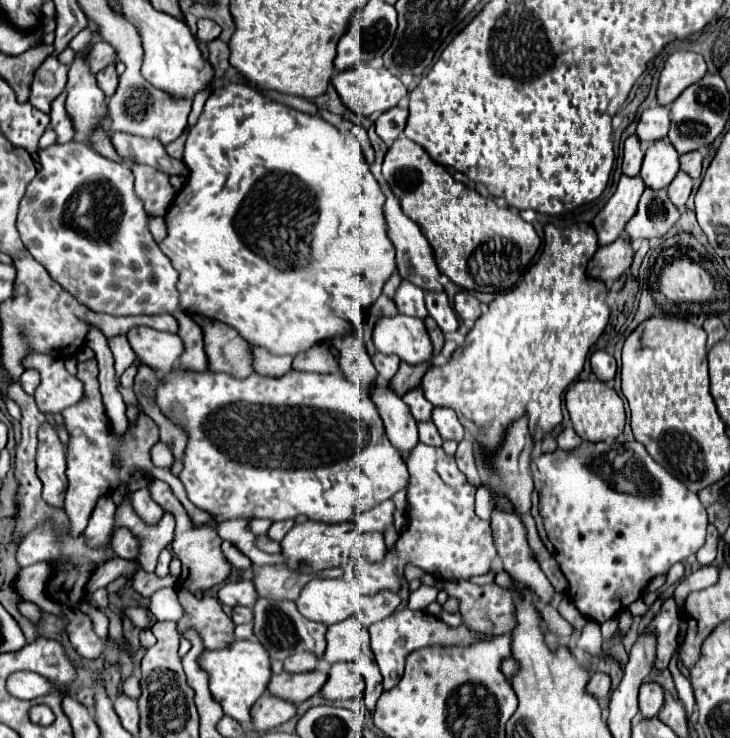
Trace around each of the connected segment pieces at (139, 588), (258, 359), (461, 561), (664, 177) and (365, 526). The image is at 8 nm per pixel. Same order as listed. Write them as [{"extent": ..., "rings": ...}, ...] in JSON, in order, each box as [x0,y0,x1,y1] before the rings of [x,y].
[{"extent":[133,570,177,598],"rings":[[[137,570],[133,576],[133,588],[141,598],[149,598],[153,592],[157,592],[159,588],[174,587],[177,578],[168,574],[163,578],[159,578],[155,573],[147,573],[145,570]]]},{"extent":[253,348,293,378],"rings":[[[253,348],[253,356],[255,356],[253,368],[261,376],[277,378],[277,376],[283,376],[291,370],[293,356],[275,356],[263,348]]]},{"extent":[363,444,495,594],"rings":[[[417,444],[407,456],[409,480],[409,524],[399,536],[395,550],[387,552],[387,558],[379,566],[363,562],[363,592],[375,594],[383,588],[399,592],[399,574],[403,574],[405,564],[415,564],[423,572],[435,578],[473,578],[489,572],[495,560],[495,546],[491,542],[489,522],[477,518],[473,512],[475,486],[471,486],[465,474],[457,468],[453,456],[447,456],[443,448]]]},{"extent":[641,138,679,190],"rings":[[[667,138],[653,142],[647,148],[641,168],[641,178],[645,180],[645,184],[655,186],[655,190],[667,188],[677,172],[679,172],[679,152],[675,150],[675,146]]]},{"extent":[355,500,395,532],"rings":[[[387,500],[383,504],[379,504],[377,508],[363,512],[355,518],[357,530],[359,532],[385,532],[391,524],[393,524],[393,512],[395,512],[395,502]]]}]

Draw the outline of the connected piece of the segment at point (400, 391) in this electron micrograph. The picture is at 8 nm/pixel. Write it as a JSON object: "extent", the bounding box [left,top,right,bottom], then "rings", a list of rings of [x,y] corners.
{"extent":[389,362,423,396],"rings":[[[401,362],[395,378],[389,382],[389,388],[397,396],[403,396],[405,392],[409,392],[409,390],[419,386],[419,378],[421,376],[423,376],[423,364],[419,364],[419,366],[407,366],[405,362]]]}

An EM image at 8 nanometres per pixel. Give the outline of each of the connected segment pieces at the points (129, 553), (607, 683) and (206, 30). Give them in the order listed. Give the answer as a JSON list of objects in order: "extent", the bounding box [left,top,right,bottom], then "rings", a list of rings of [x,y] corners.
[{"extent":[111,526,139,560],"rings":[[[121,526],[121,528],[115,528],[115,532],[113,532],[111,548],[119,558],[135,560],[137,552],[139,552],[139,540],[129,532],[129,528]]]},{"extent":[587,672,611,700],"rings":[[[595,672],[587,682],[587,692],[597,700],[605,700],[609,694],[609,688],[611,688],[611,680],[603,672]]]},{"extent":[197,18,221,42],"rings":[[[201,18],[197,22],[197,38],[203,40],[203,42],[211,42],[215,38],[219,38],[221,34],[221,26],[215,24],[213,20],[207,20],[207,18]]]}]

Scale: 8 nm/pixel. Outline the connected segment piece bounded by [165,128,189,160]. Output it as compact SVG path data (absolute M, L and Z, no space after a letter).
M185 128L183 130L183 134L177 138L177 140L173 140L171 144L167 144L165 146L165 150L167 150L167 154L171 154L173 158L183 158L183 146L185 146L185 140L187 140L187 134L189 134L189 128Z

